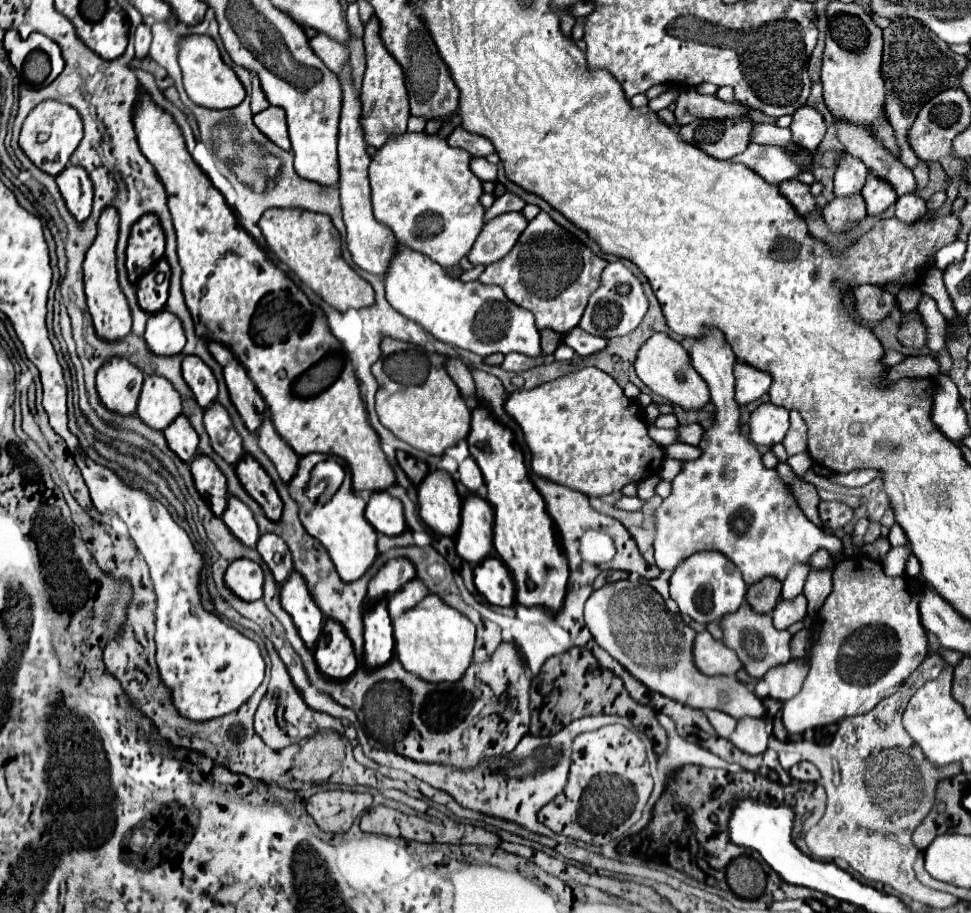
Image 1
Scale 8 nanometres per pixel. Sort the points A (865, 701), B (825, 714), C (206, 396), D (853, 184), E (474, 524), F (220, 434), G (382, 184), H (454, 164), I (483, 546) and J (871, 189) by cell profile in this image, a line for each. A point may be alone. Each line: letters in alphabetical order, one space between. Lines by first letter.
A B
C
D
E I
F
G H
J

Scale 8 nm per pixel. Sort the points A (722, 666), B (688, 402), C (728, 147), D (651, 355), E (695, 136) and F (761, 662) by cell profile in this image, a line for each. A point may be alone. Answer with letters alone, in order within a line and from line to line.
A
B D
C E
F

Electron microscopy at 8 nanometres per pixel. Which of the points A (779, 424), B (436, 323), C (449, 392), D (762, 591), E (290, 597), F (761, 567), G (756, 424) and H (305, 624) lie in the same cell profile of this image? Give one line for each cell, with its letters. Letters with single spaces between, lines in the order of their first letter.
A G
B
C
D
E H
F

